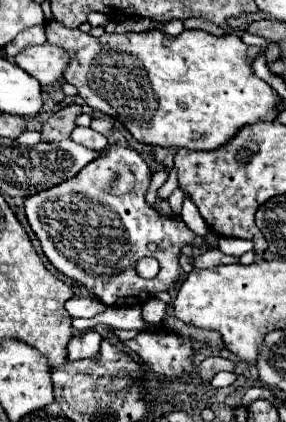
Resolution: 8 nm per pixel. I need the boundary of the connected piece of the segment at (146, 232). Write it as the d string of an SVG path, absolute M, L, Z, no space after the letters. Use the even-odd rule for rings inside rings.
M108 146L108 152L82 168L74 178L24 198L28 224L40 240L44 256L58 272L82 282L100 302L106 302L106 306L142 306L156 292L170 290L180 276L180 248L190 244L194 238L200 238L188 230L180 216L162 216L144 202L148 184L150 170L138 152L126 146ZM144 256L154 256L160 262L160 272L154 280L144 280L136 274L134 266Z

